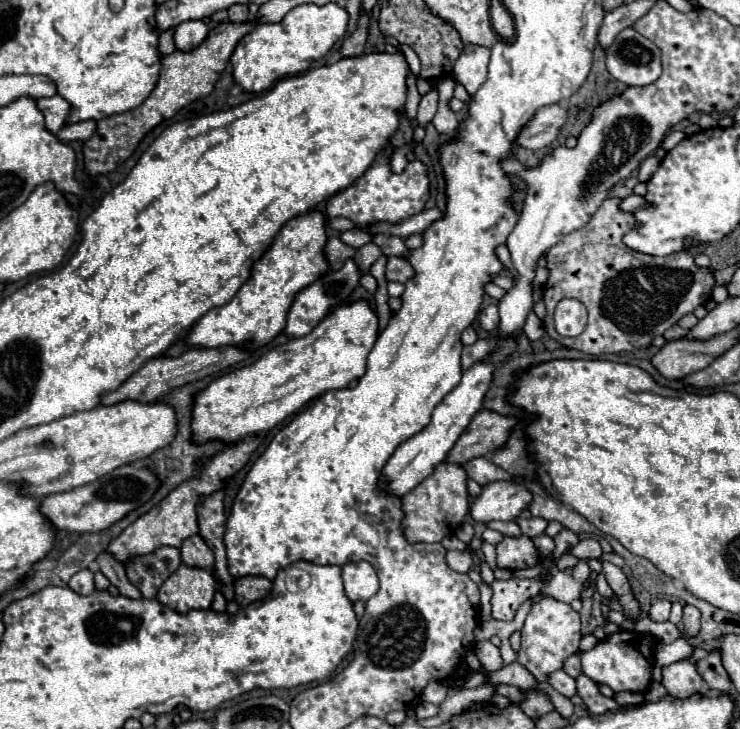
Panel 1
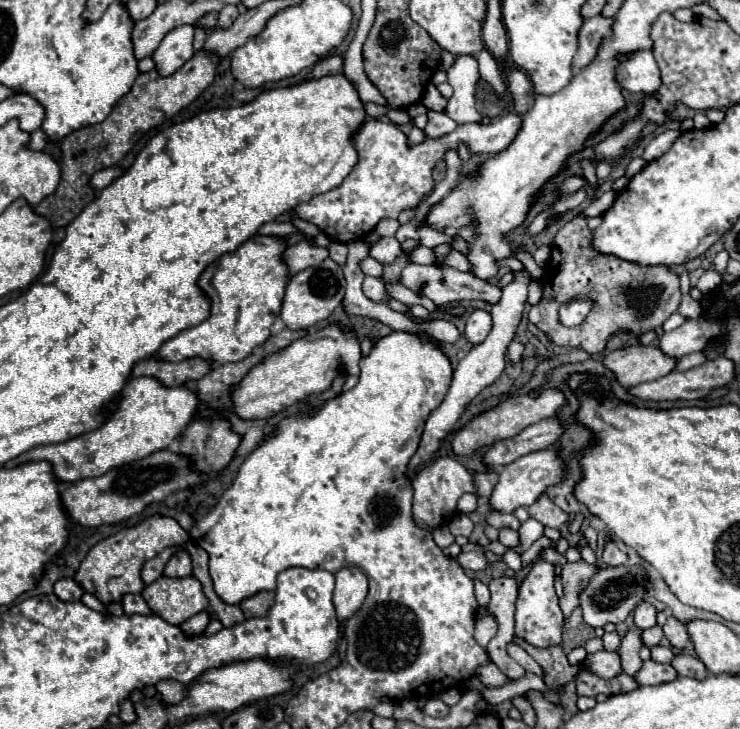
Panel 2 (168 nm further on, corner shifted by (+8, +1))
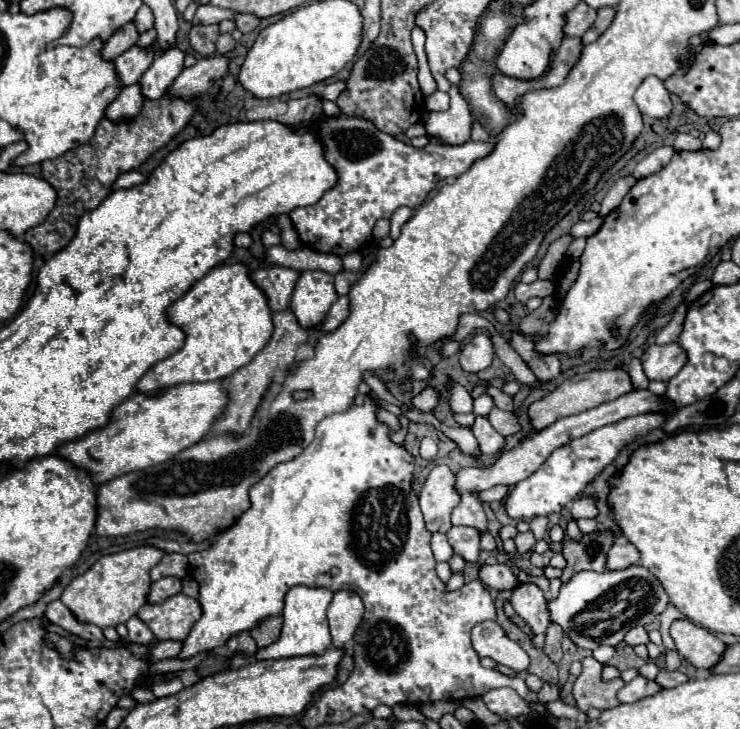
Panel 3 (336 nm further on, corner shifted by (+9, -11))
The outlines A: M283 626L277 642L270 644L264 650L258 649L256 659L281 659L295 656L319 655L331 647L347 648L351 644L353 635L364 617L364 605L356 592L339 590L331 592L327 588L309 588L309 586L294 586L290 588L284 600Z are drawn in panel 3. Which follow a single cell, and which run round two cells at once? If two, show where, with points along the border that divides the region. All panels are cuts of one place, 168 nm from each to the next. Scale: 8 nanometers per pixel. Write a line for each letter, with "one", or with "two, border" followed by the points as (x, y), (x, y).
A: two, border (334, 592), (325, 612), (332, 646)

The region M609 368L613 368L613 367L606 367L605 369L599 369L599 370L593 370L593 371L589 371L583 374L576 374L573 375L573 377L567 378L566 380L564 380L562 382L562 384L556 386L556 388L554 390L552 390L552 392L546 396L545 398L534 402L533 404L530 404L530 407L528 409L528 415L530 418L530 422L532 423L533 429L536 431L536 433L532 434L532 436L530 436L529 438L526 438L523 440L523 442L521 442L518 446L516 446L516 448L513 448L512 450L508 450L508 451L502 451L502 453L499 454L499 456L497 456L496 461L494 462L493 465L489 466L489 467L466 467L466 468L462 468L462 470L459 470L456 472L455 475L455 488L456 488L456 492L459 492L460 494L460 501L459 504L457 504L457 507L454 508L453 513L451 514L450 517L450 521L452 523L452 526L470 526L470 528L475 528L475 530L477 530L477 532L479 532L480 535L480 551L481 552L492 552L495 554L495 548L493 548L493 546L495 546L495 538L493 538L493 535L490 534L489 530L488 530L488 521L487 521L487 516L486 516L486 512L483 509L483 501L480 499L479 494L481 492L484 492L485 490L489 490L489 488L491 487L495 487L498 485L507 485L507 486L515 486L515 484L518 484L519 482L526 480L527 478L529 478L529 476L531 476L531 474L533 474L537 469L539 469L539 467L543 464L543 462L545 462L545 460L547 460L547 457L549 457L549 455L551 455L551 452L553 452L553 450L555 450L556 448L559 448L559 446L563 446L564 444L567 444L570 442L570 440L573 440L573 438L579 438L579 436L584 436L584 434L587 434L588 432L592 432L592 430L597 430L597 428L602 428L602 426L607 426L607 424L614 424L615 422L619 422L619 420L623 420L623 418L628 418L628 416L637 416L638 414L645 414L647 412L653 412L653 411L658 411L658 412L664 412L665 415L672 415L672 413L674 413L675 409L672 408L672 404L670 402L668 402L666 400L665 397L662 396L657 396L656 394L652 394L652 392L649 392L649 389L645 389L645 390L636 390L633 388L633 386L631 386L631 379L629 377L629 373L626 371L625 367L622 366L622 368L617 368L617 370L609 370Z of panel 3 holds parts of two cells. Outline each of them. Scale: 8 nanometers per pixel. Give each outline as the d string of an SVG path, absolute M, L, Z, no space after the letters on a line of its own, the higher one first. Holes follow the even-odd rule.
M622 366L617 370L609 370L609 368L613 367L573 375L573 377L567 378L562 384L556 386L548 396L530 404L528 418L531 420L533 429L540 431L547 426L551 426L559 418L579 414L579 412L584 412L588 408L595 408L603 402L615 400L618 396L632 392L634 388L631 386L631 379L625 367Z
M633 389L632 392L627 392L627 394L618 396L615 400L603 402L603 404L599 404L599 406L595 406L595 408L588 408L584 410L584 412L579 412L579 414L559 418L559 420L553 422L551 426L536 431L532 436L524 439L516 448L502 451L502 453L497 456L494 464L489 467L462 468L462 470L457 471L455 475L455 488L456 492L460 494L460 501L457 507L454 508L450 517L452 526L462 525L475 528L480 535L480 551L483 553L492 552L495 554L495 548L493 548L493 546L495 546L496 540L488 530L486 512L483 509L483 501L479 497L481 492L498 485L512 487L526 480L539 469L553 450L569 443L573 438L584 436L584 434L592 432L592 430L597 430L597 428L602 428L602 426L607 426L607 424L619 422L619 420L628 418L628 416L637 416L638 414L645 414L653 411L664 412L665 415L672 415L675 409L672 408L672 404L668 402L663 395L657 396L656 394L652 394L652 392L649 392L649 389Z

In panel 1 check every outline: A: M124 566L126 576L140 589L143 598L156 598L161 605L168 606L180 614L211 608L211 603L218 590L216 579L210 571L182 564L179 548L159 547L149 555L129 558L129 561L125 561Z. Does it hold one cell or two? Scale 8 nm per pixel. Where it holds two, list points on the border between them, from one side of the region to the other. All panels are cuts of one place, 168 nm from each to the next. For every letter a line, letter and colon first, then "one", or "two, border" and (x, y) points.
A: two, border (183, 564), (159, 587), (155, 597)

